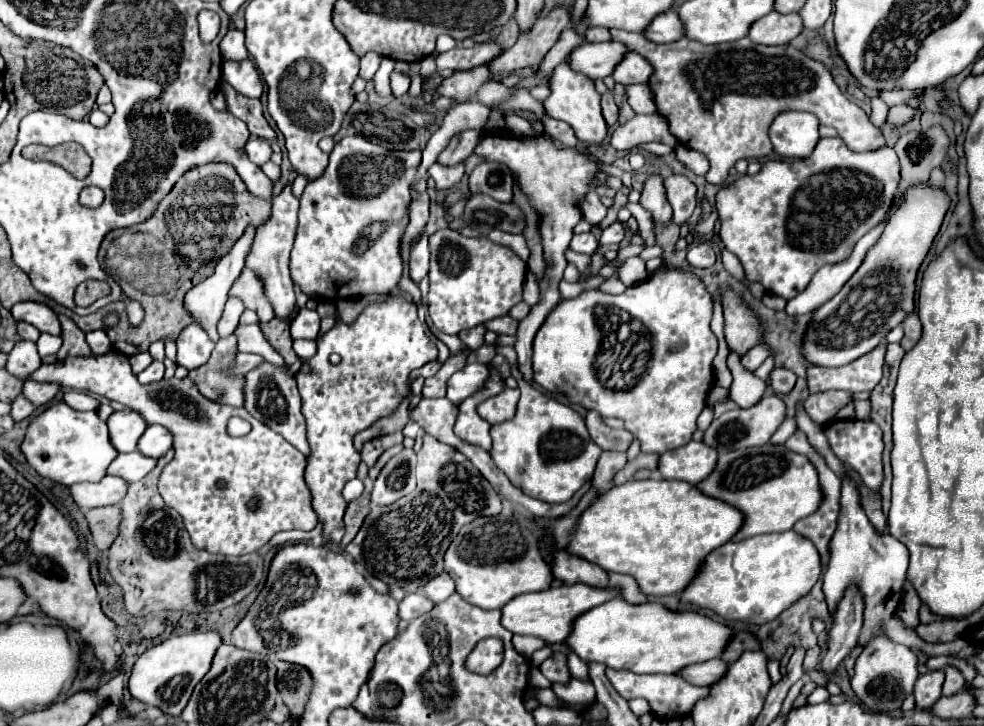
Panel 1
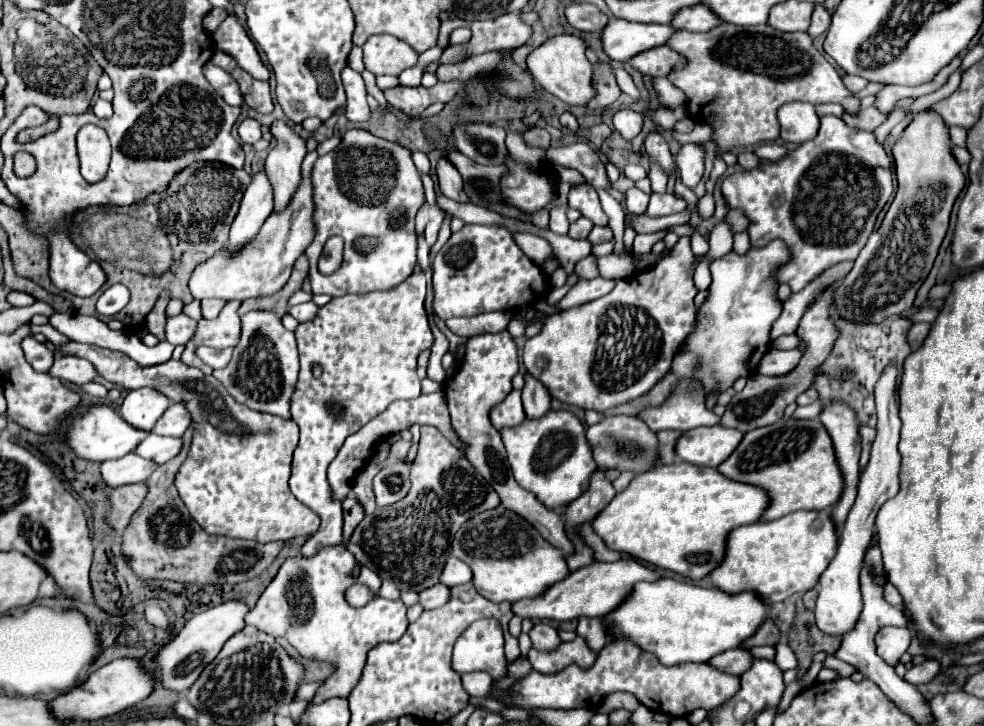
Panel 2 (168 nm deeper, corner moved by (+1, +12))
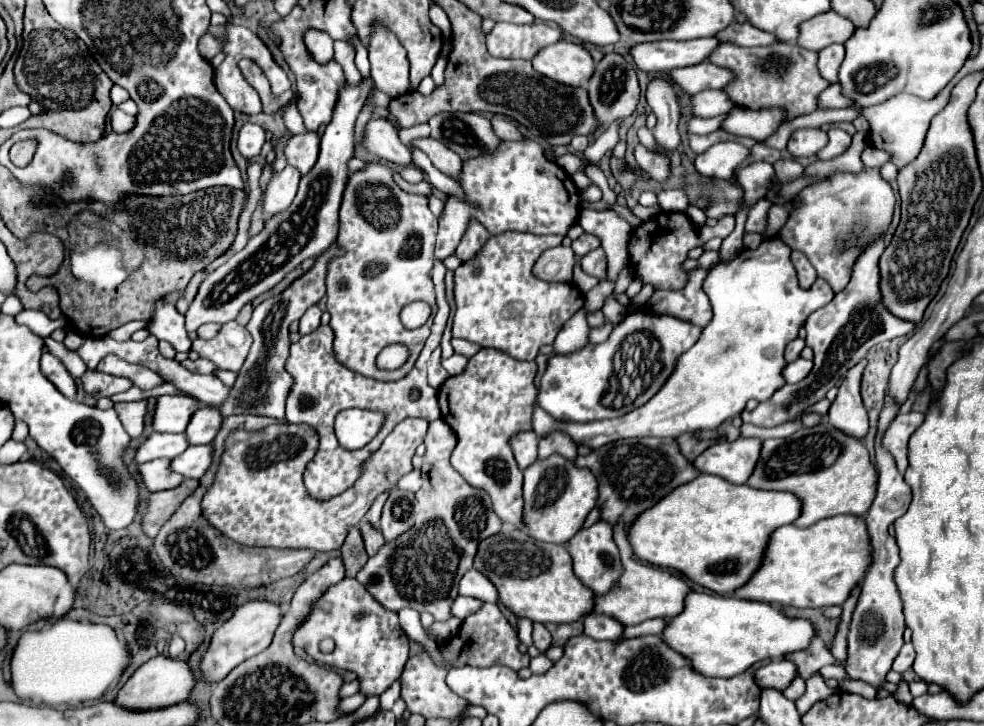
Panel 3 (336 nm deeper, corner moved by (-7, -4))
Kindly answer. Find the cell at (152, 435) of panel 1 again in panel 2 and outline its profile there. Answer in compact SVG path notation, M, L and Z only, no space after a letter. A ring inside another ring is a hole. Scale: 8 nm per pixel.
M173 404L161 420L155 424L153 434L159 436L183 436L185 430L191 426L191 414L187 412L185 404Z

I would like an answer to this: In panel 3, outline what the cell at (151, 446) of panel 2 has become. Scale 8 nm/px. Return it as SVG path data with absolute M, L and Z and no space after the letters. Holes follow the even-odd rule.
M211 444L205 446L189 446L187 452L179 454L171 460L171 470L185 478L201 478L211 464Z

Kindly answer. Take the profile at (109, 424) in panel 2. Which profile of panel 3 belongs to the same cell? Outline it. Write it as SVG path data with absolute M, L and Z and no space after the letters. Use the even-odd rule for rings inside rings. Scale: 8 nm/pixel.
M153 432L149 438L141 442L141 446L135 450L135 462L151 462L155 458L175 458L181 452L187 450L185 434L157 434Z

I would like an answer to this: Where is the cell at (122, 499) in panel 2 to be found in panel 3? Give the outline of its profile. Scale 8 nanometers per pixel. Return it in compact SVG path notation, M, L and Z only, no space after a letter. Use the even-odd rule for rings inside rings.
M183 480L183 484L179 484L177 488L149 494L147 508L143 512L143 532L149 538L155 538L163 522L169 520L171 512L175 512L181 500L185 500L185 496L189 496L195 488L197 488L197 480Z

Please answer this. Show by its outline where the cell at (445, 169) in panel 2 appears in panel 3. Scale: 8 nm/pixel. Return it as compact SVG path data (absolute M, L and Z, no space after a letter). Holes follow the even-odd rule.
M471 220L469 224L467 224L467 230L465 230L465 234L463 234L463 238L461 238L461 242L459 242L459 246L457 246L457 256L459 256L459 260L461 262L465 262L465 260L469 260L471 256L475 256L477 254L477 250L483 246L483 242L487 240L487 236L489 236L489 232L487 232L487 228L479 222L479 220Z

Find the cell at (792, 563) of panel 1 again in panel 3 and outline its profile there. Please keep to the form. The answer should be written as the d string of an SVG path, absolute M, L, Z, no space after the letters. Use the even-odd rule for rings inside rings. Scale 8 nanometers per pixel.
M833 516L809 528L781 526L767 542L763 560L747 584L735 590L737 598L795 608L827 608L843 604L869 566L869 534L863 516Z

